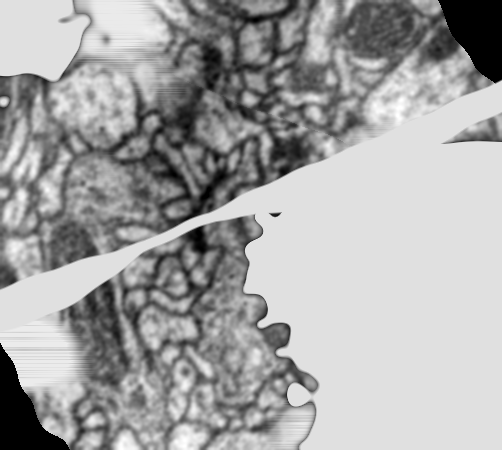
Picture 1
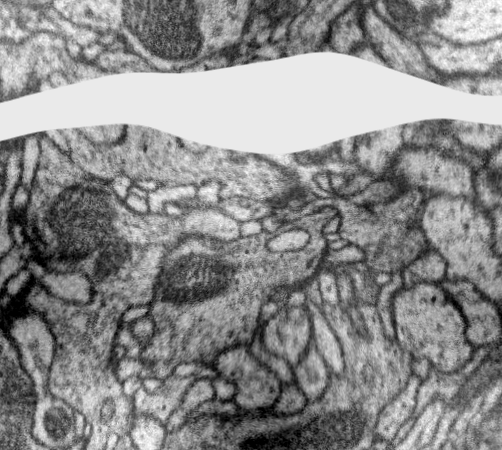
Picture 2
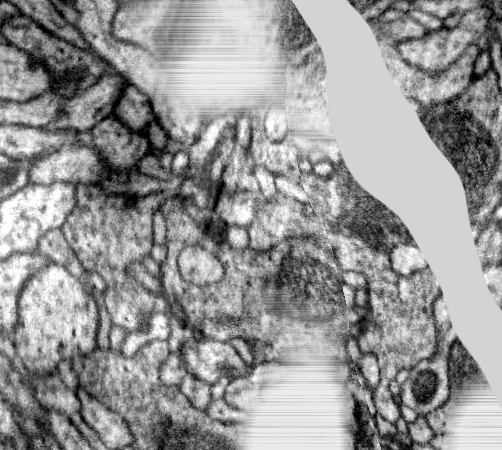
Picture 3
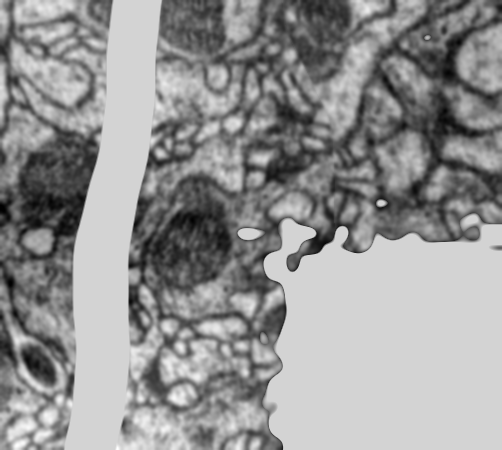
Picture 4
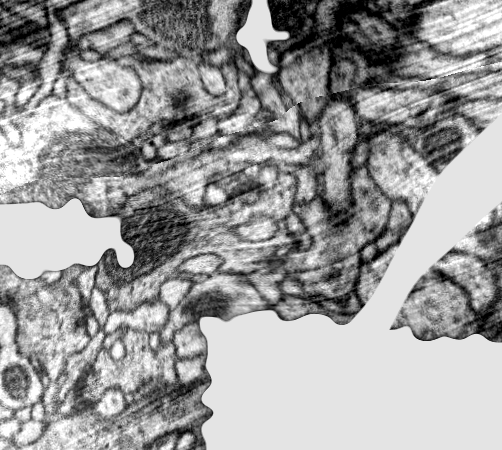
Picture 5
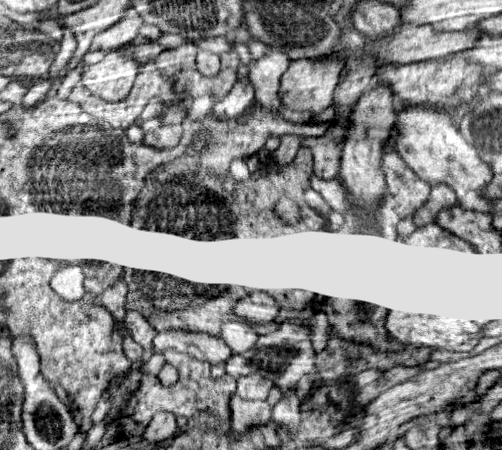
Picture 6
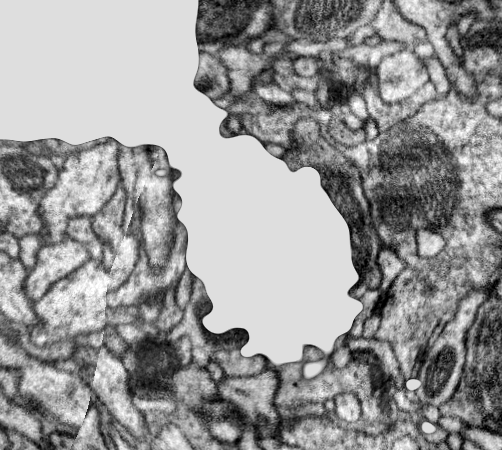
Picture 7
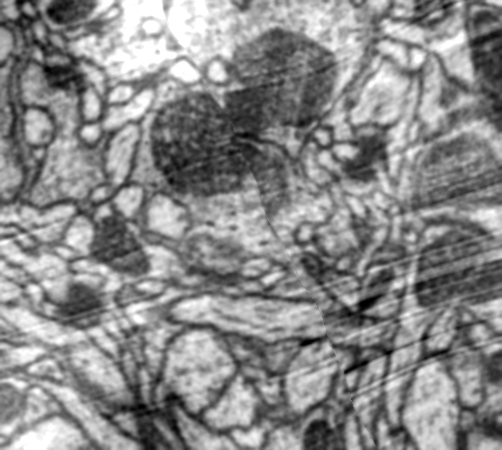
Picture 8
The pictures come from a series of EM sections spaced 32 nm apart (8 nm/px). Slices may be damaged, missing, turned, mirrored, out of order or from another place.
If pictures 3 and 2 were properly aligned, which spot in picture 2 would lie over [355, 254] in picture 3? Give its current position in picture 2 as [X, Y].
[130, 285]

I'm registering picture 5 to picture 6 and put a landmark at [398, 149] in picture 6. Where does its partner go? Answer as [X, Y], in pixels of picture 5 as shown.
[364, 166]

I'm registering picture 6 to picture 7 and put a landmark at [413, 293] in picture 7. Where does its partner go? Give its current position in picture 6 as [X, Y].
[88, 335]

